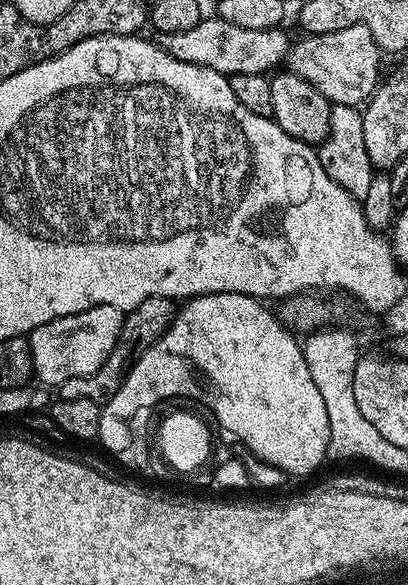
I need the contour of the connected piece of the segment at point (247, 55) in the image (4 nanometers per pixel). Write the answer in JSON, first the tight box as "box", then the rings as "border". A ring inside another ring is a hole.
{"box":[158,18,290,77],"border":[[[201,18],[194,30],[182,30],[182,34],[161,35],[158,43],[182,62],[218,70],[227,77],[234,74],[263,76],[279,69],[287,61],[290,39],[288,40],[283,27],[246,30],[246,26],[234,26],[234,22],[226,22],[219,18],[211,19]]]}

